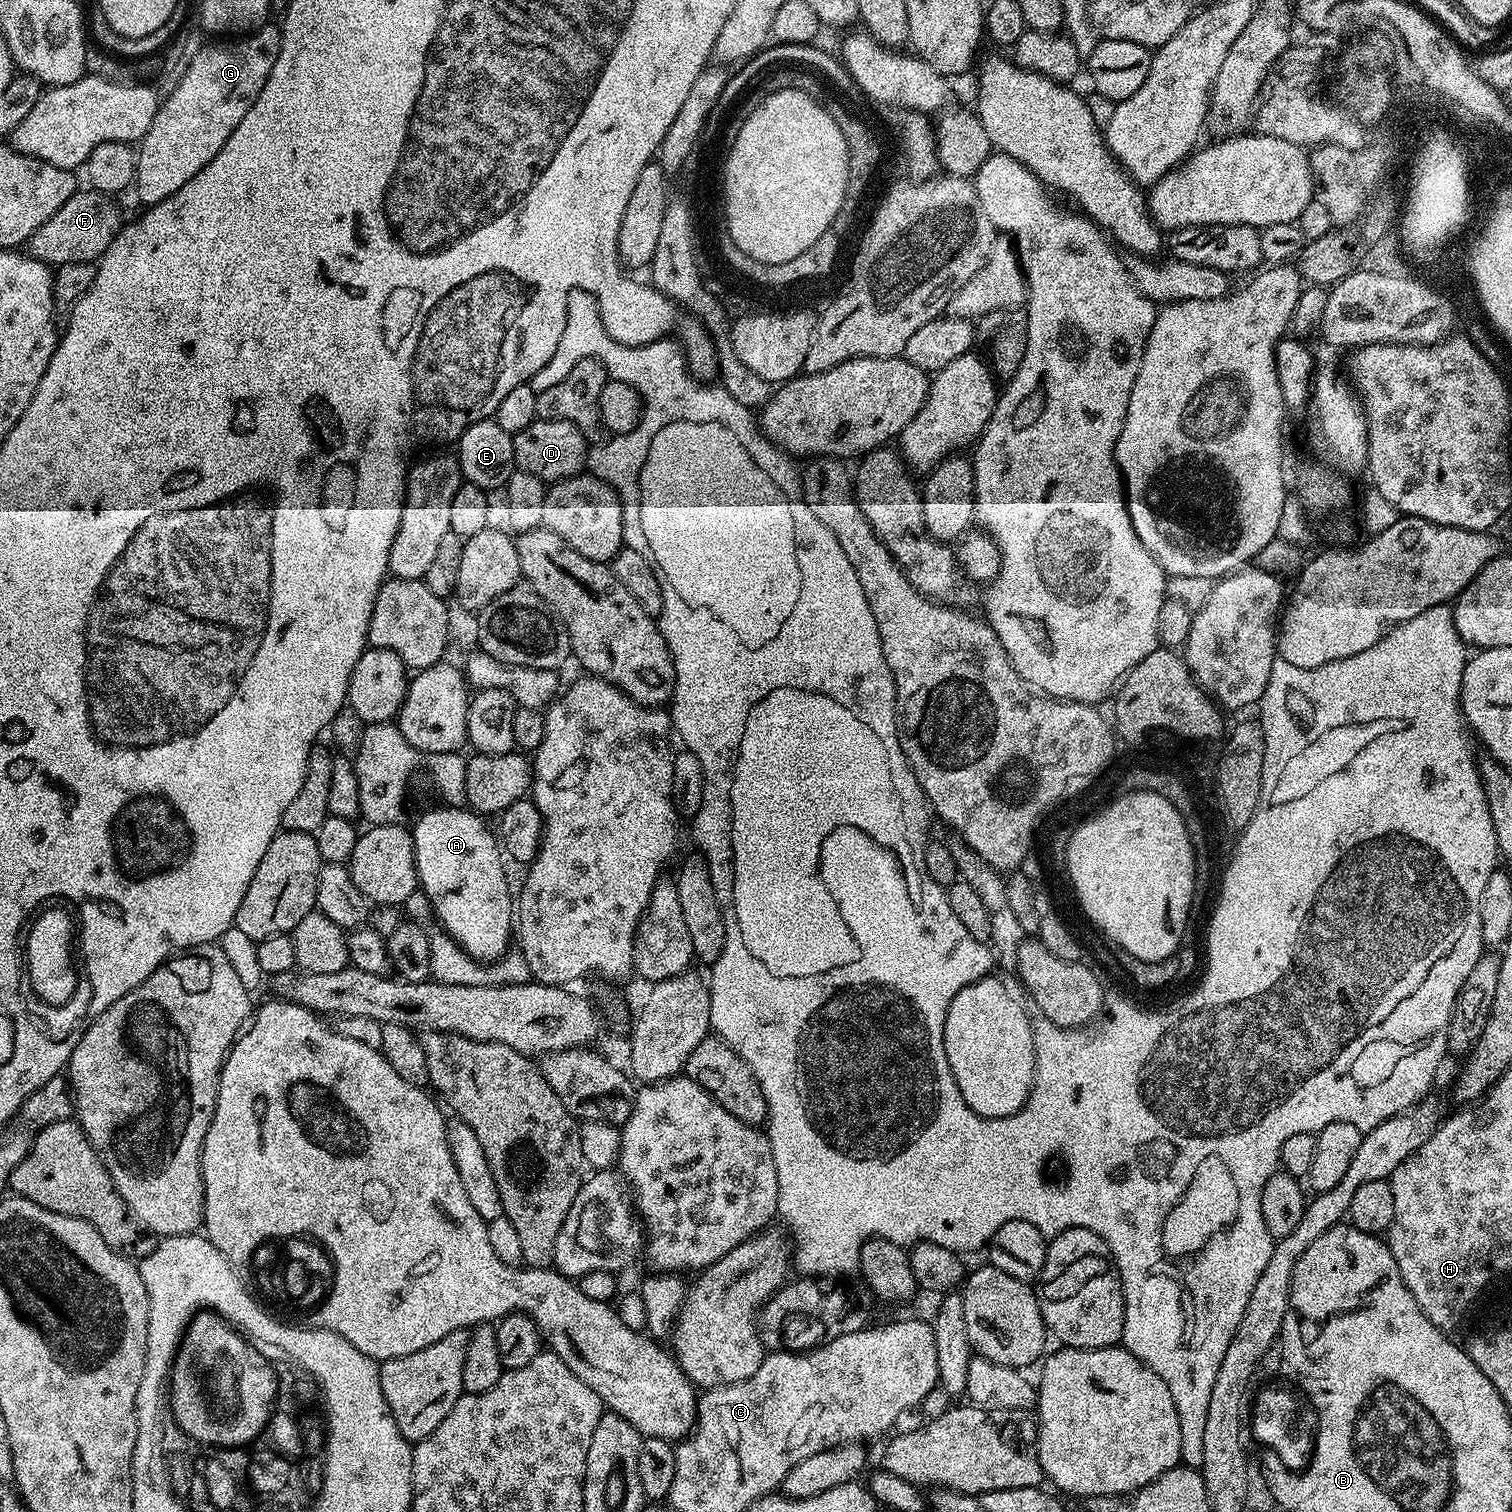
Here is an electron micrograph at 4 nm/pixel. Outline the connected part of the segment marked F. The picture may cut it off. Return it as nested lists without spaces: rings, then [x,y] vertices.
[[[78,190],[54,214],[54,218],[46,218],[42,226],[33,234],[26,248],[31,256],[38,258],[46,265],[59,266],[66,262],[96,262],[104,255],[105,250],[114,242],[120,232],[120,208],[111,195],[95,190]]]

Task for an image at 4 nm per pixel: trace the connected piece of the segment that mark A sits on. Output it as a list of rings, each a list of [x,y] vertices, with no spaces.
[[[439,806],[440,808],[428,808],[416,820],[416,825],[411,825],[412,841],[414,842],[414,854],[416,855],[416,879],[419,887],[422,889],[428,901],[432,903],[432,910],[435,919],[440,919],[439,927],[451,936],[452,940],[474,960],[481,962],[492,962],[488,960],[499,961],[501,957],[509,951],[508,939],[514,936],[514,892],[508,889],[508,880],[504,877],[505,857],[502,855],[501,845],[498,843],[497,837],[490,829],[484,825],[485,817],[477,814],[464,806]]]

